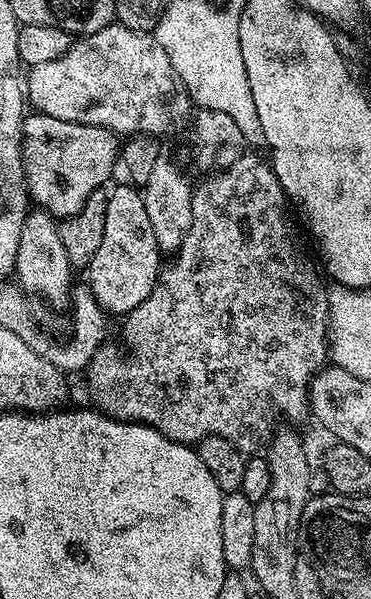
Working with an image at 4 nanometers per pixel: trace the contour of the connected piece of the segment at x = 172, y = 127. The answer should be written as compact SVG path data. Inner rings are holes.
M118 23L72 40L69 51L65 51L61 59L32 65L28 73L31 74L25 77L25 97L30 108L53 115L53 119L96 125L116 135L160 135L177 132L193 117L191 95L159 42L152 34L138 33Z

